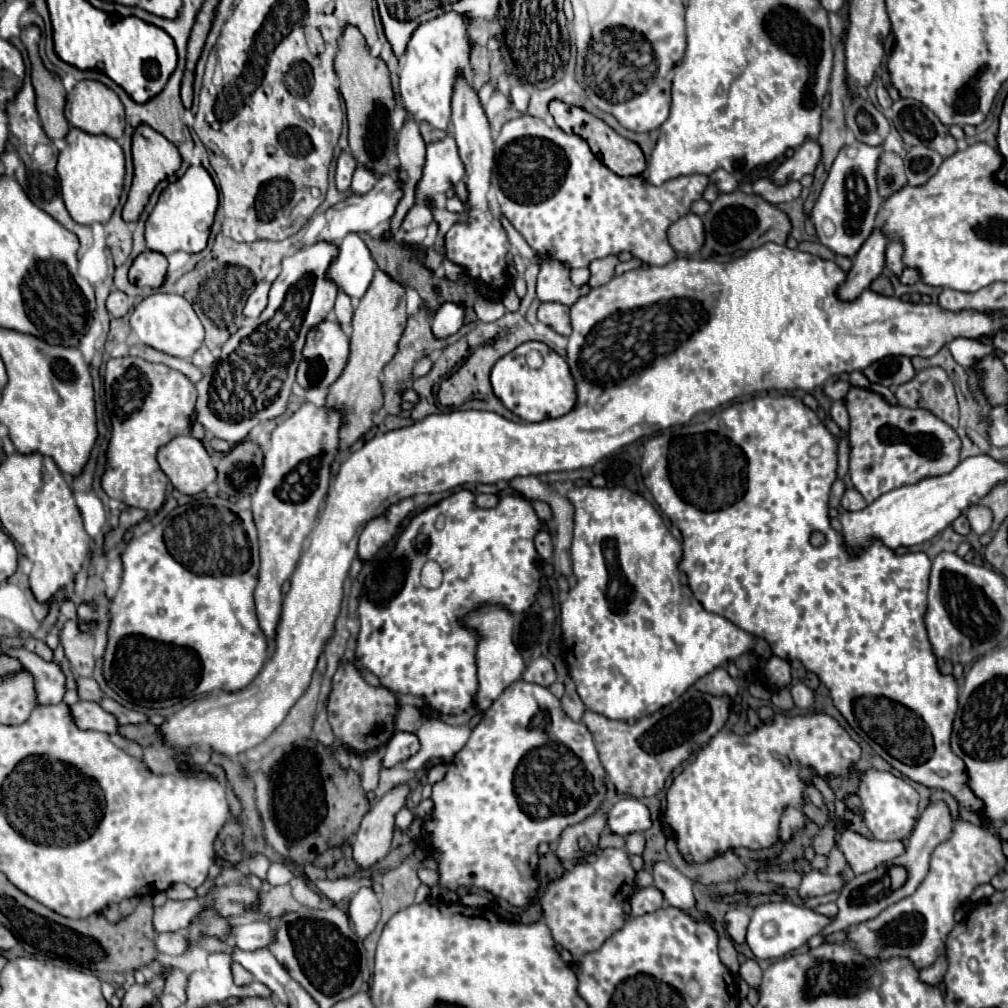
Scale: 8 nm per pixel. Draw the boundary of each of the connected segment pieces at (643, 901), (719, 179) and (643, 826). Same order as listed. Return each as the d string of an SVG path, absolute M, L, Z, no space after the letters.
M647 886L647 888L637 888L637 892L631 898L631 914L633 916L641 916L647 912L655 912L663 906L663 896L661 890L657 890L655 886Z
M717 170L709 178L713 184L717 184L719 192L731 192L731 190L737 190L737 186L739 186L739 182L725 170Z
M621 798L609 808L607 824L611 832L621 836L631 832L645 832L651 828L651 812L641 800Z

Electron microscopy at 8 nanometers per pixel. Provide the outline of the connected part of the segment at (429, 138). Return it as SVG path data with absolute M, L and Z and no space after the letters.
M427 122L421 126L421 134L423 134L425 142L435 142L435 140L441 140L441 138L445 136L445 132L443 132L443 130L437 130L437 128L429 126Z

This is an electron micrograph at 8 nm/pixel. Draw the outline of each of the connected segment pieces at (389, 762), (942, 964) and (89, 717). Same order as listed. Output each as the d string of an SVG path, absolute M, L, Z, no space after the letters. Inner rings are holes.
M395 732L395 736L389 740L387 752L383 756L383 766L391 768L395 764L405 762L419 750L419 740L411 732Z
M939 956L929 968L923 968L919 972L919 980L925 982L927 986L939 986L945 972L947 972L947 960L945 960L945 956Z
M77 702L71 706L73 720L83 730L99 730L99 732L117 732L119 722L113 714L105 712L97 702Z

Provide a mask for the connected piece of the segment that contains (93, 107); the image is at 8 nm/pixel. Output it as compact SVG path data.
M81 80L67 96L65 106L65 118L71 126L81 128L89 134L107 134L111 138L121 138L125 128L125 108L119 100L119 96L101 84L99 80Z

